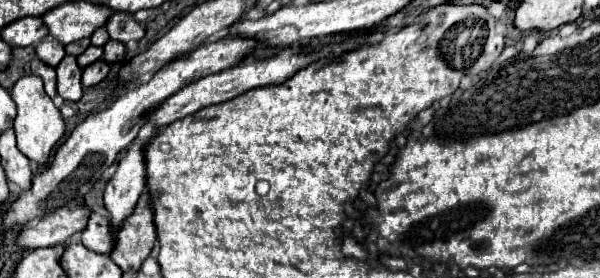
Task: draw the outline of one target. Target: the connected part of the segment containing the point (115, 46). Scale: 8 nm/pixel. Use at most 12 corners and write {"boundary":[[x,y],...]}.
{"boundary":[[110,40],[104,46],[104,60],[108,64],[124,62],[126,46]]}

